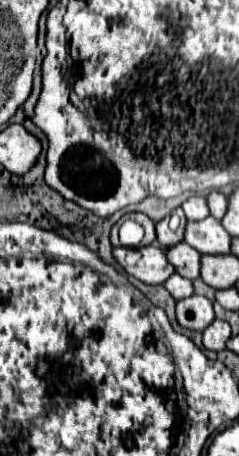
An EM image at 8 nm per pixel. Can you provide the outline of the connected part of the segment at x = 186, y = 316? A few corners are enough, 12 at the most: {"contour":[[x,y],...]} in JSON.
{"contour":[[210,299],[178,301],[182,327],[202,331],[216,319]]}

